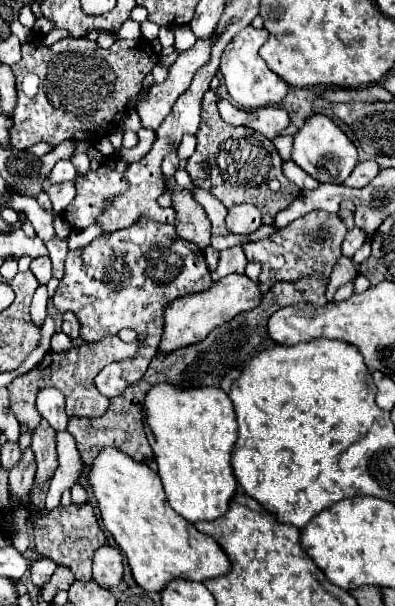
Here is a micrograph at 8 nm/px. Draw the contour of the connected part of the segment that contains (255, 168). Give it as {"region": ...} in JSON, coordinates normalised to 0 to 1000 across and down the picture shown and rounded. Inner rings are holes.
{"region":[[[524,149],[514,155],[509,168],[509,205],[504,205],[504,221],[499,221],[499,244],[489,257],[473,267],[473,284],[484,290],[484,300],[524,317],[534,317],[549,330],[559,330],[575,343],[595,337],[641,337],[656,343],[666,356],[666,370],[686,370],[696,353],[722,347],[752,323],[757,310],[732,300],[716,284],[711,284],[711,257],[691,244],[686,234],[676,234],[661,221],[641,218],[635,211],[620,208],[585,208],[570,205],[565,195],[549,185],[549,155],[539,149]],[[509,267],[534,271],[534,284],[519,284],[509,277]],[[701,294],[711,300],[711,310],[701,317],[681,314],[681,297]]]}

